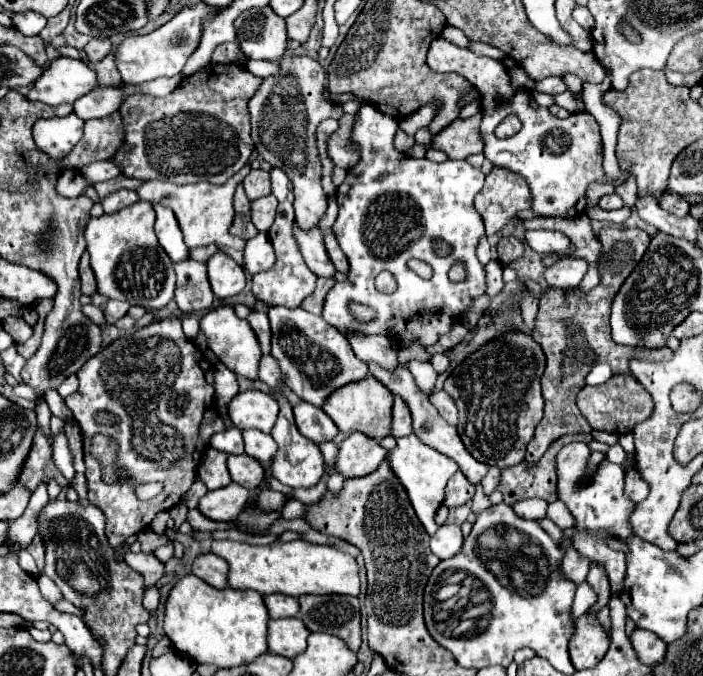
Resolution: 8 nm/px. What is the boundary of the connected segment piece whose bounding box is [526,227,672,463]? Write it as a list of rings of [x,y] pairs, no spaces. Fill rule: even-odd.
[[[600,229],[598,233],[602,243],[602,259],[598,259],[598,273],[602,275],[598,287],[590,291],[582,291],[580,287],[570,289],[558,289],[548,287],[548,291],[540,297],[540,311],[536,317],[536,331],[532,337],[540,343],[544,355],[546,355],[546,371],[542,375],[542,395],[546,401],[544,417],[536,427],[534,439],[528,443],[526,461],[534,463],[538,461],[548,445],[556,441],[562,435],[570,433],[590,433],[586,419],[580,415],[576,407],[576,393],[586,385],[586,375],[594,367],[596,359],[598,363],[608,363],[612,371],[624,371],[628,369],[630,357],[644,357],[644,359],[670,359],[672,351],[668,347],[660,349],[644,349],[644,347],[626,347],[614,343],[610,335],[610,307],[614,301],[614,295],[622,287],[622,283],[628,279],[628,275],[634,271],[638,261],[642,259],[644,251],[648,249],[650,235],[640,229]]]

